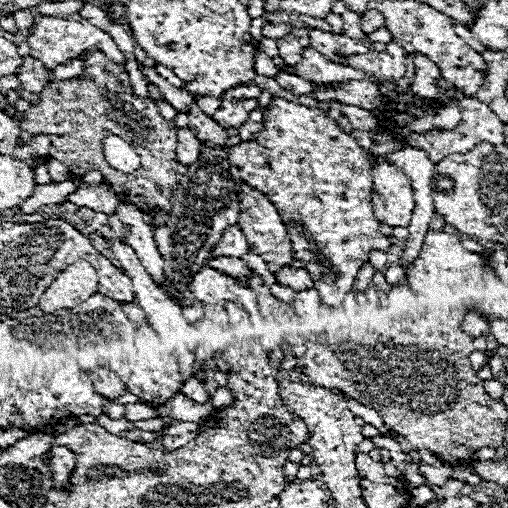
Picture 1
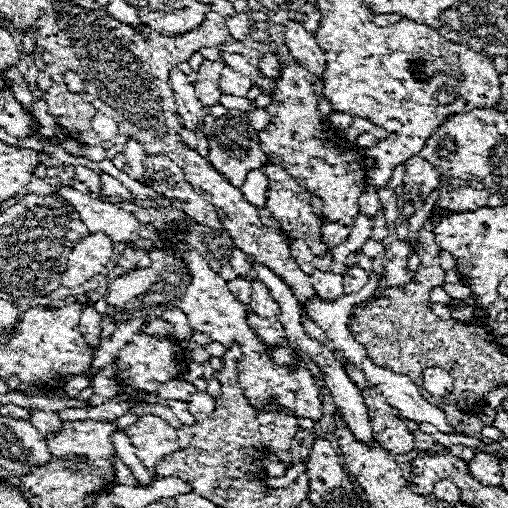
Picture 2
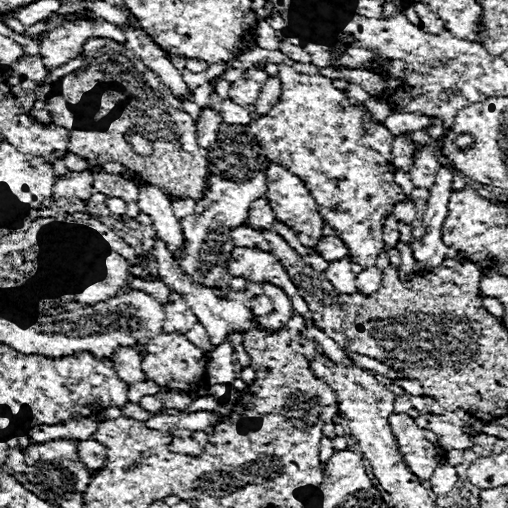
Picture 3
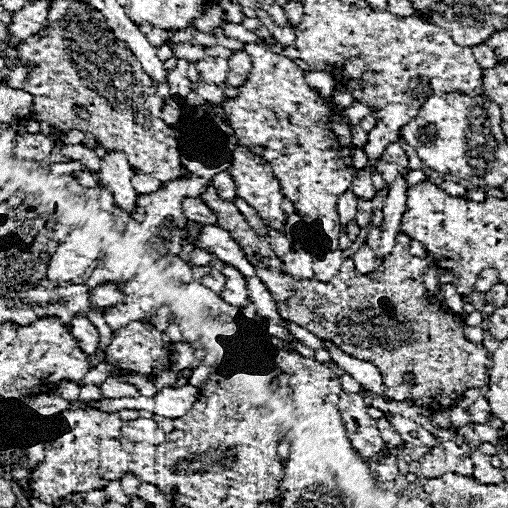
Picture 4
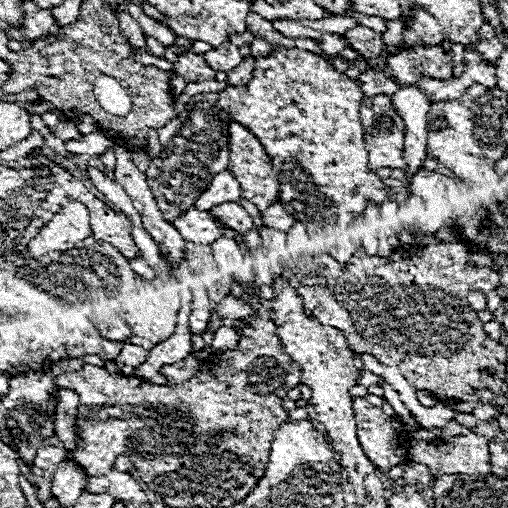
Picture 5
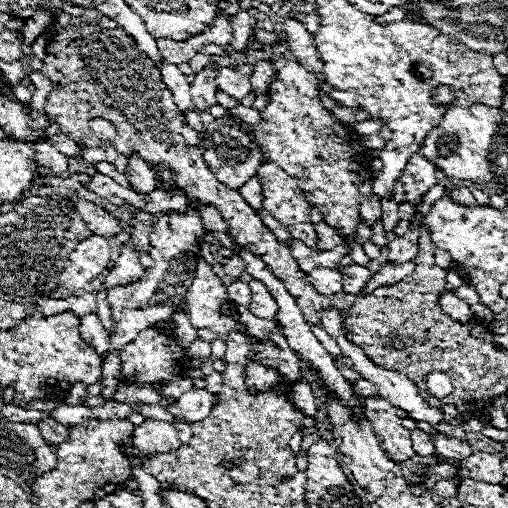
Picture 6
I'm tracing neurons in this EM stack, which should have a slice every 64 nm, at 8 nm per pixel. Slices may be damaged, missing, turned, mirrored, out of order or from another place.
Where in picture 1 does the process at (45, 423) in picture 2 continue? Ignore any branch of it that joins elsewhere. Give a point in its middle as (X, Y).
(63, 461)

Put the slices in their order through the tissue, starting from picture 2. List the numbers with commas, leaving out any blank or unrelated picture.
2, 6, 4, 3, 1, 5

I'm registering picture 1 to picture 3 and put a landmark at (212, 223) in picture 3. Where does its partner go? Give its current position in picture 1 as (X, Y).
(186, 242)

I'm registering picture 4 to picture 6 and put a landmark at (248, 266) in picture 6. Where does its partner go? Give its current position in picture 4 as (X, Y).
(223, 252)

